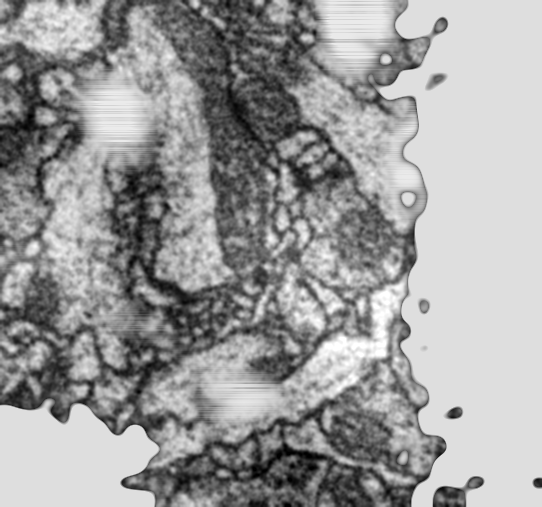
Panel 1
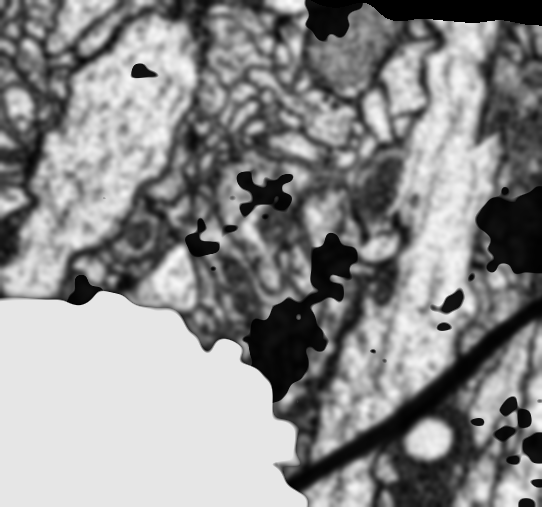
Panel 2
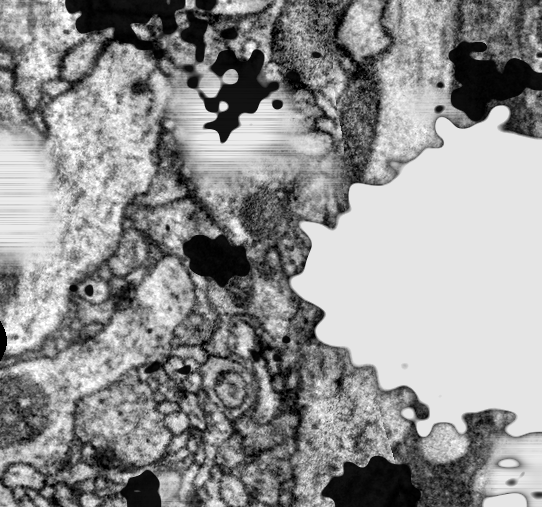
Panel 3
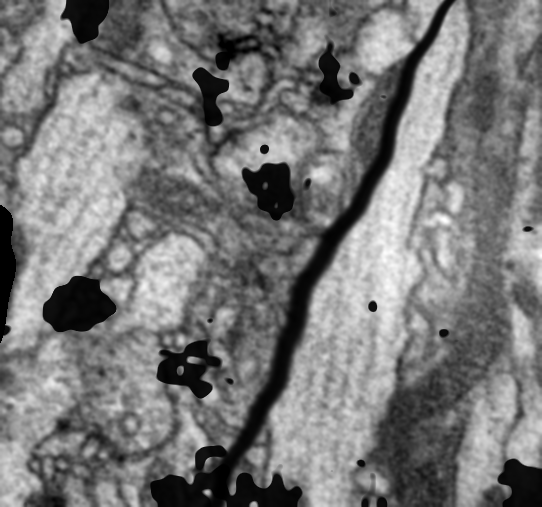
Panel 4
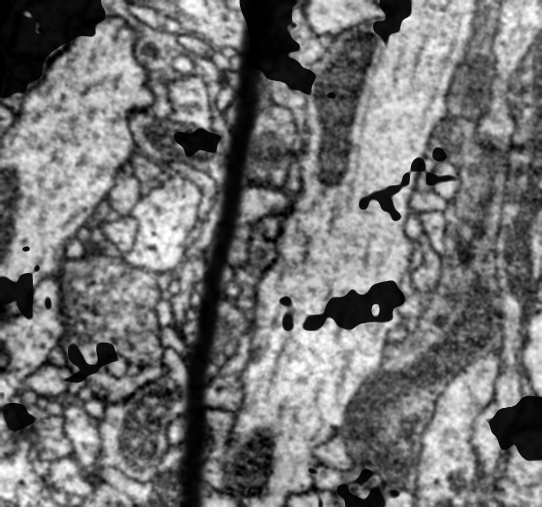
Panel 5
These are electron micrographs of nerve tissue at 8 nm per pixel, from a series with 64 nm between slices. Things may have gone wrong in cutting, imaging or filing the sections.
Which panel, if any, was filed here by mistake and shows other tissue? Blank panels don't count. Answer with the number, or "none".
1

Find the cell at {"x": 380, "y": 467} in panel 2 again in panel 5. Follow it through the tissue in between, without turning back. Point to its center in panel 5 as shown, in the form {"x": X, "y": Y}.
{"x": 334, "y": 455}

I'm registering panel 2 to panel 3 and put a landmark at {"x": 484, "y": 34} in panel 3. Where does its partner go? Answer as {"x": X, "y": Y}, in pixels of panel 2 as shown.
{"x": 519, "y": 111}

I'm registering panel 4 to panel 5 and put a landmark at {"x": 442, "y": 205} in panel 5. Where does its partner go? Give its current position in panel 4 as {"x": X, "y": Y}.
{"x": 446, "y": 220}

